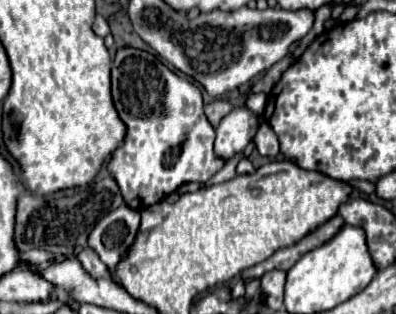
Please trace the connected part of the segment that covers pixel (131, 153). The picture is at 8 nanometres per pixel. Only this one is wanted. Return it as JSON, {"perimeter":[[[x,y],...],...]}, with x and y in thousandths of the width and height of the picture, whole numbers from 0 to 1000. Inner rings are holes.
{"perimeter":[[[306,150],[285,188],[280,264],[295,360],[321,398],[321,436],[311,468],[285,487],[275,545],[331,666],[356,672],[391,653],[462,583],[518,583],[568,525],[538,487],[543,411],[513,360],[508,290],[422,220],[391,175]]]}

